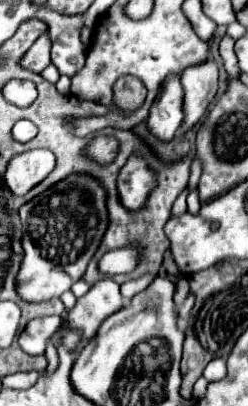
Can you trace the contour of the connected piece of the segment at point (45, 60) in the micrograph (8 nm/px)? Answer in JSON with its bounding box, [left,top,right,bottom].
[22,33,50,73]

